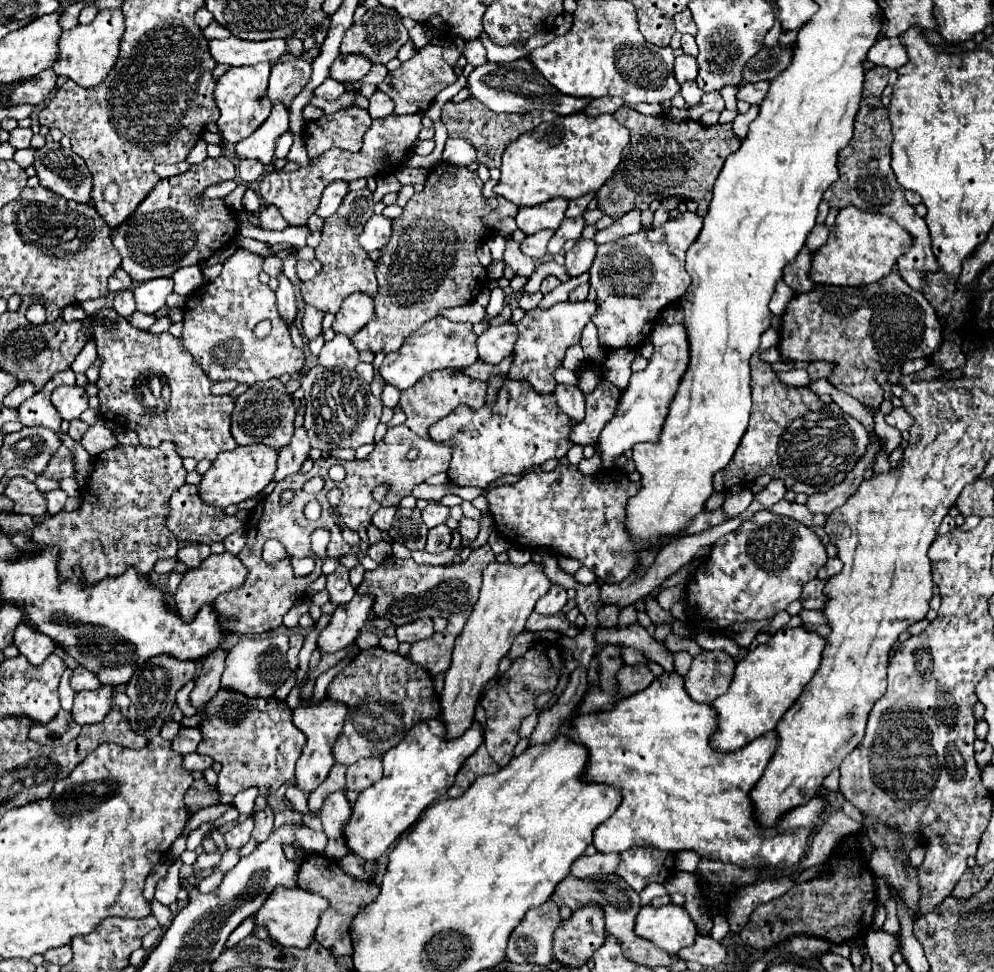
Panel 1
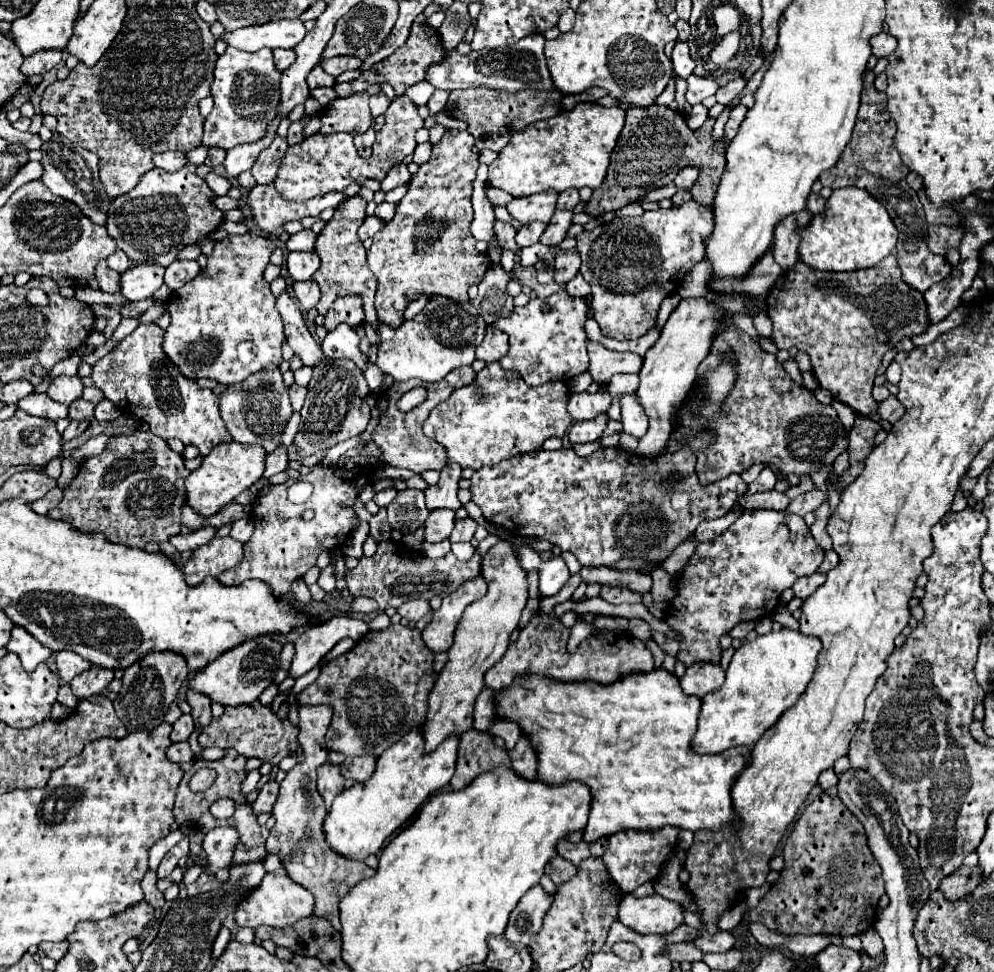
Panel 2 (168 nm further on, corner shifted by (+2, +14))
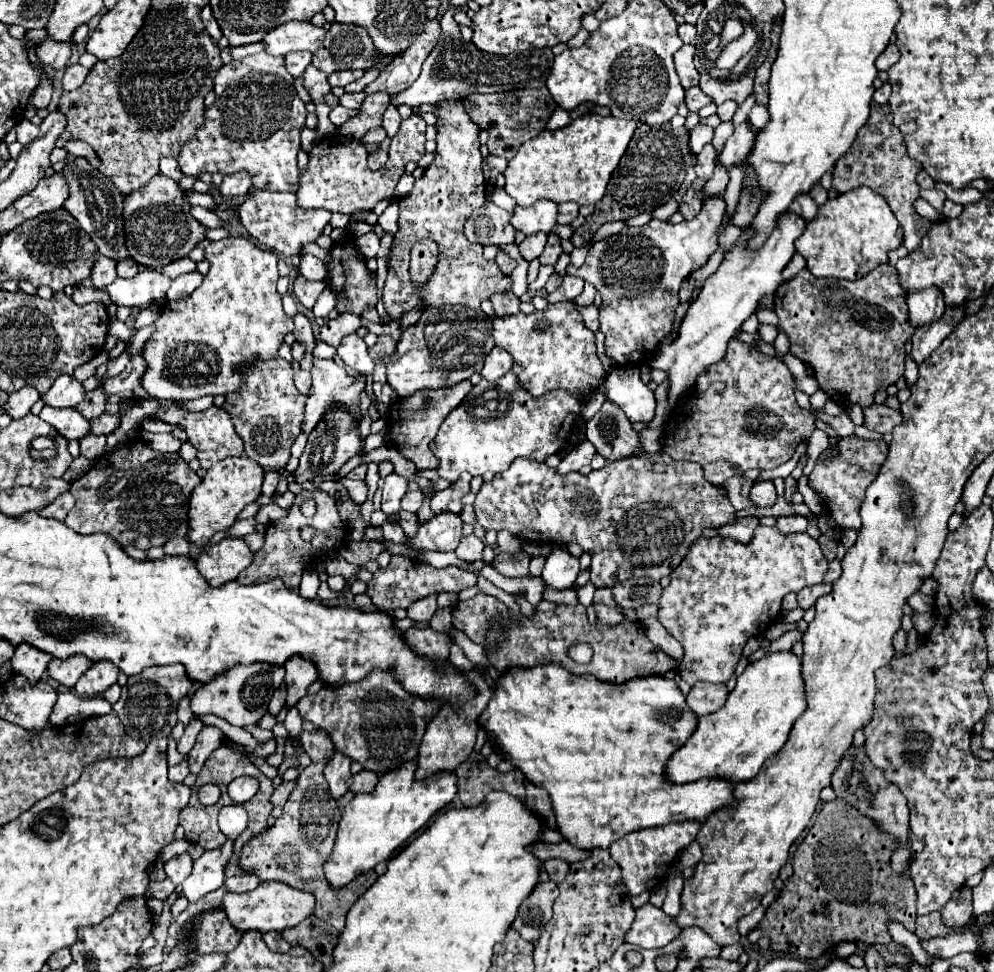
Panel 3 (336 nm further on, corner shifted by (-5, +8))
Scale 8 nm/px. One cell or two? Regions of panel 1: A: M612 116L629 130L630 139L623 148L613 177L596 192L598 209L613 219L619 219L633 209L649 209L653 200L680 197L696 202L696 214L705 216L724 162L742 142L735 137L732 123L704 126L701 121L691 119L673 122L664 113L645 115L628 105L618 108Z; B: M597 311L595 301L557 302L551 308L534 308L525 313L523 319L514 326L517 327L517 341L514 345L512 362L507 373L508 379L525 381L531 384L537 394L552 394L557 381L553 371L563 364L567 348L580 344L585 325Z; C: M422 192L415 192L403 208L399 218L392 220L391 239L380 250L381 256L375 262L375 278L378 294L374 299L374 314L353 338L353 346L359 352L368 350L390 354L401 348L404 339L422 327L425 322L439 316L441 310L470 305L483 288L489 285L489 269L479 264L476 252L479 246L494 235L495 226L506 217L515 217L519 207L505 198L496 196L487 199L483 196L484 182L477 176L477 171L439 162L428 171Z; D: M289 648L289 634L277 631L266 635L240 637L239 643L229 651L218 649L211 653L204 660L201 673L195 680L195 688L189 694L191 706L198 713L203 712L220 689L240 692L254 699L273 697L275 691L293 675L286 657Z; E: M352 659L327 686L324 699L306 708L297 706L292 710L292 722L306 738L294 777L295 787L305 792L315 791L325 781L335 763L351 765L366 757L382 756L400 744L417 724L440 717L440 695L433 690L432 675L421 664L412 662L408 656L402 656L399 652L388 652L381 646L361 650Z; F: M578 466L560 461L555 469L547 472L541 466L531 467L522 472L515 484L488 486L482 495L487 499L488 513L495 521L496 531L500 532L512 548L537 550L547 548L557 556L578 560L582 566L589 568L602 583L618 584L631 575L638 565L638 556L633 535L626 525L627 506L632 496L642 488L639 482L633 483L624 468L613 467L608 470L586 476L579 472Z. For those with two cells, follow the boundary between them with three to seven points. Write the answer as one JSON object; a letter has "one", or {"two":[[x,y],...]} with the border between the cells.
{"A":"one","B":"one","C":"one","D":{"two":[[227,651],[220,677],[220,688]]},"E":{"two":[[325,697],[342,702],[347,711],[341,731],[332,743],[332,757],[336,762]]},"F":"one"}

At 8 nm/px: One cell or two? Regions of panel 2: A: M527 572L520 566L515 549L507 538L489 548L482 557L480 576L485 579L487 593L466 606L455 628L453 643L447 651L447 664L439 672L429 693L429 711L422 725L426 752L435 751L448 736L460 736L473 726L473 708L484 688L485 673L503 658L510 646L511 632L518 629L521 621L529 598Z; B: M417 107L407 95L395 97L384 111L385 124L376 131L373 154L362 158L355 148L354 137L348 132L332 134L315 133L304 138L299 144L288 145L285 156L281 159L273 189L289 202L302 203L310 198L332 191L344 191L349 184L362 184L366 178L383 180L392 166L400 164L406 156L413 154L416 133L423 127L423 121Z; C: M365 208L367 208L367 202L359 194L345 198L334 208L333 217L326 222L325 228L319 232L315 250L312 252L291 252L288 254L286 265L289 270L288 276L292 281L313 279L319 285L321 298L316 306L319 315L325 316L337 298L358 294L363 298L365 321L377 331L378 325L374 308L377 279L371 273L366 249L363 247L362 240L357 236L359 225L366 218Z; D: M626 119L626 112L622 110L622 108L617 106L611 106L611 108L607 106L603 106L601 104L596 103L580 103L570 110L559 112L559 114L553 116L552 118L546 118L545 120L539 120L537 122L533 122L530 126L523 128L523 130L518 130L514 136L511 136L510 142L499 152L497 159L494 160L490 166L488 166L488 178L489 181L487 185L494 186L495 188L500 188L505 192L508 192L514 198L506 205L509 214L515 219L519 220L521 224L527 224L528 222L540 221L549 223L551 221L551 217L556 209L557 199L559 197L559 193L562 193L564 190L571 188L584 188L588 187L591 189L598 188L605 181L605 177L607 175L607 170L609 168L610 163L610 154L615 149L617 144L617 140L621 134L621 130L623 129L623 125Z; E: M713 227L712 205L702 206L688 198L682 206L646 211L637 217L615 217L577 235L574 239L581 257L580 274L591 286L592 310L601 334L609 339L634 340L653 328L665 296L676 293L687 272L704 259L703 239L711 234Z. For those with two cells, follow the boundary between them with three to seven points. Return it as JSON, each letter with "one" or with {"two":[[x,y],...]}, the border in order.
{"A":"one","B":"one","C":{"two":[[313,251],[319,258],[319,264],[312,274],[312,278]]},"D":{"two":[[558,193],[554,189],[544,189],[529,196],[514,197]]},"E":"one"}

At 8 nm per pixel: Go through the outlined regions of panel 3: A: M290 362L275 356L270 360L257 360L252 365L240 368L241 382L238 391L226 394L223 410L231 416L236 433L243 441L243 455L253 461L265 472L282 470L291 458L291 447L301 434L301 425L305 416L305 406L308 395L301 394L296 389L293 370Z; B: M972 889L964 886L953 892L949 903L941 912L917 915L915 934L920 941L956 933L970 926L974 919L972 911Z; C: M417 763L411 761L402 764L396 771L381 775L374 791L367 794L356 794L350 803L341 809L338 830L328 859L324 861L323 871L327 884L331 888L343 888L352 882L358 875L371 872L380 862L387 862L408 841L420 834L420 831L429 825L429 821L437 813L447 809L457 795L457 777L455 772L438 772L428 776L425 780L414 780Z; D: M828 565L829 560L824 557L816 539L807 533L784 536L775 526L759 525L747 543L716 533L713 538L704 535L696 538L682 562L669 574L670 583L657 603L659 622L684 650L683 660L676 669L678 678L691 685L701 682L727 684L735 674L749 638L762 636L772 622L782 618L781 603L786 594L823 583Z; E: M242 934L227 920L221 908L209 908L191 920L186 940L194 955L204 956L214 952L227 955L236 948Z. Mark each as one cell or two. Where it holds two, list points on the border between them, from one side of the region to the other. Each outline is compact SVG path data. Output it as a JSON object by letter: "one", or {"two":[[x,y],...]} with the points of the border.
{"A":"one","B":{"two":[[940,912],[941,921],[947,927],[958,927],[960,929]]},"C":"one","D":"one","E":"one"}

